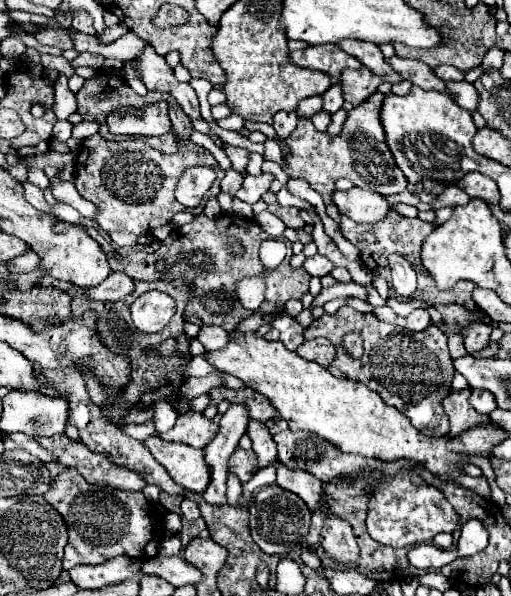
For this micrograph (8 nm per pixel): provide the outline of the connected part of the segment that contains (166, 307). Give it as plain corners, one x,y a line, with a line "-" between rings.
149,290
131,304
133,324
145,334
161,332
173,314
175,314
173,298
159,290

